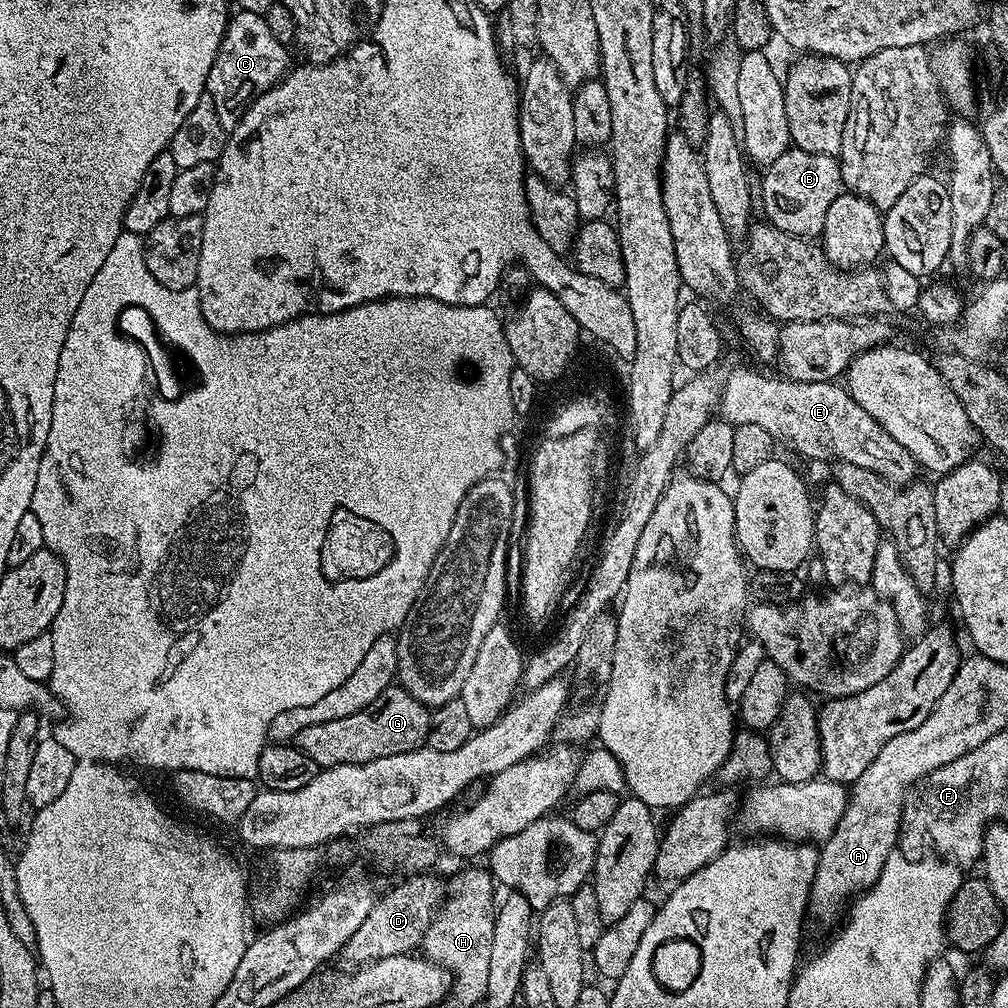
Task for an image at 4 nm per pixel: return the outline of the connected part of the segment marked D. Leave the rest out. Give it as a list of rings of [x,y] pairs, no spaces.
[[[412,874],[401,882],[397,888],[381,895],[372,905],[370,914],[366,914],[366,922],[350,934],[350,942],[342,946],[339,959],[351,966],[368,966],[371,960],[388,960],[391,956],[402,956],[421,947],[424,932],[432,924],[432,919],[442,903],[446,888],[443,883],[432,877],[432,874]]]

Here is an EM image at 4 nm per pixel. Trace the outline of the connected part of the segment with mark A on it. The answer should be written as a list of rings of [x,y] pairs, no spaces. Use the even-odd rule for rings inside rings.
[[[960,666],[929,718],[914,730],[892,738],[852,785],[846,813],[831,838],[819,849],[819,868],[809,900],[812,918],[832,921],[840,910],[843,911],[844,902],[850,896],[862,894],[876,884],[886,862],[897,849],[896,842],[899,843],[902,834],[904,804],[911,787],[934,770],[977,749],[992,733],[988,720],[980,716],[980,680],[968,676]]]

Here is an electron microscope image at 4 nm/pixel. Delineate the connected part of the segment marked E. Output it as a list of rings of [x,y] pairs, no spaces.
[[[740,368],[728,381],[723,381],[718,412],[729,424],[749,424],[750,426],[762,426],[766,434],[770,434],[773,441],[785,440],[792,448],[797,448],[804,456],[812,460],[824,460],[832,456],[833,461],[853,463],[858,467],[872,470],[880,475],[882,480],[897,486],[911,484],[917,479],[918,465],[916,459],[906,450],[906,446],[900,446],[894,442],[890,434],[886,434],[884,427],[878,423],[854,398],[848,393],[847,387],[839,383],[827,380],[826,382],[796,382],[787,378],[776,376],[763,376],[752,368]]]

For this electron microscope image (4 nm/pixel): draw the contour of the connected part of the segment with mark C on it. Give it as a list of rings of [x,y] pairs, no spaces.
[[[233,11],[229,15],[214,66],[210,66],[210,74],[206,78],[206,95],[214,102],[214,110],[218,110],[218,122],[222,122],[225,130],[235,128],[253,100],[284,79],[290,68],[288,51],[286,45],[270,34],[270,26],[266,26],[259,11]]]

